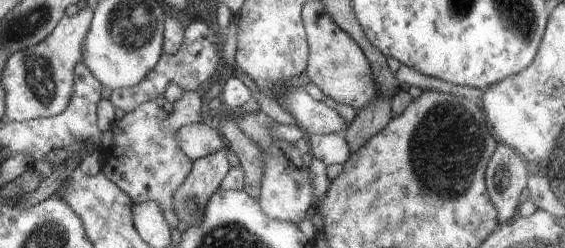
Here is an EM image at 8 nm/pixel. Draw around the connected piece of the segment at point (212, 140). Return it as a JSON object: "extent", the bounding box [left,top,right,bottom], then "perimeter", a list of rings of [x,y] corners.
{"extent":[176,122,227,161],"perimeter":[[[201,122],[185,124],[180,130],[177,130],[176,140],[183,153],[191,161],[227,147],[225,139],[219,131]]]}

